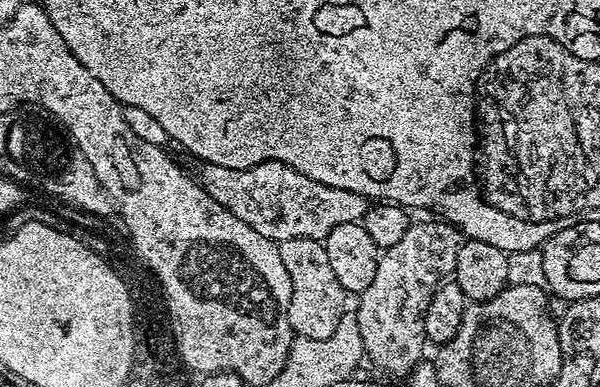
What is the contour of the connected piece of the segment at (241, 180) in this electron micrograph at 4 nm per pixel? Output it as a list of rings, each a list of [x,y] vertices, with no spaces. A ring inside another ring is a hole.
[[[198,162],[196,181],[216,200],[216,204],[224,204],[232,216],[240,216],[248,228],[256,228],[260,236],[268,236],[268,240],[281,244],[284,240],[316,240],[322,242],[337,228],[339,224],[352,224],[361,222],[364,212],[371,206],[371,199],[356,192],[348,192],[344,188],[332,188],[328,184],[320,184],[320,180],[312,180],[304,176],[304,172],[296,172],[283,162],[261,162],[252,168],[220,168],[220,164],[211,162]]]

